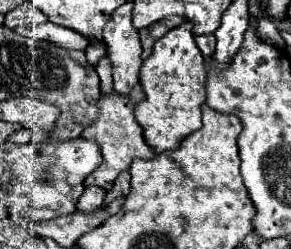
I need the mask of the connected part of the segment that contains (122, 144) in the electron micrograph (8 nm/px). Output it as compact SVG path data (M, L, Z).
M137 83L131 93L121 95L117 91L111 91L107 95L101 95L101 99L97 101L97 109L99 109L99 117L85 127L85 131L81 133L81 137L85 139L93 139L99 147L101 147L101 155L103 155L103 163L87 177L87 185L99 185L103 189L111 189L113 181L117 179L117 175L125 169L129 169L131 161L141 157L141 159L151 159L155 153L149 149L149 145L143 139L143 131L139 127L139 123L133 117L133 107L137 105L137 101L143 99L143 87Z

